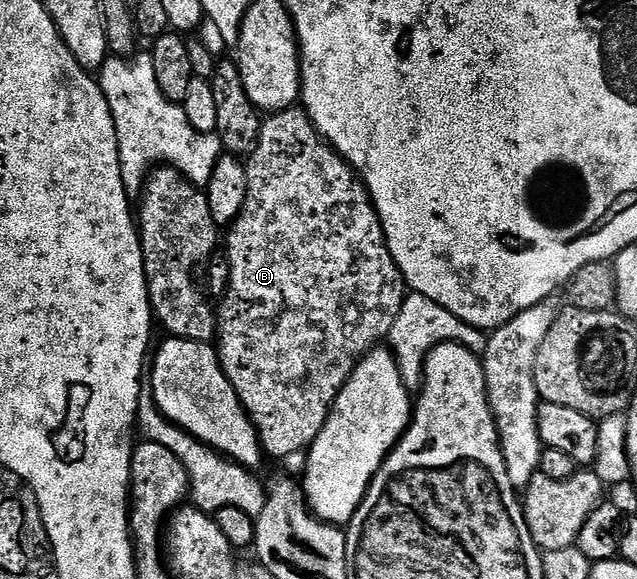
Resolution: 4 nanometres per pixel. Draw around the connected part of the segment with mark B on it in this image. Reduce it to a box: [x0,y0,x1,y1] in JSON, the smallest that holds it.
[215,106,407,456]

